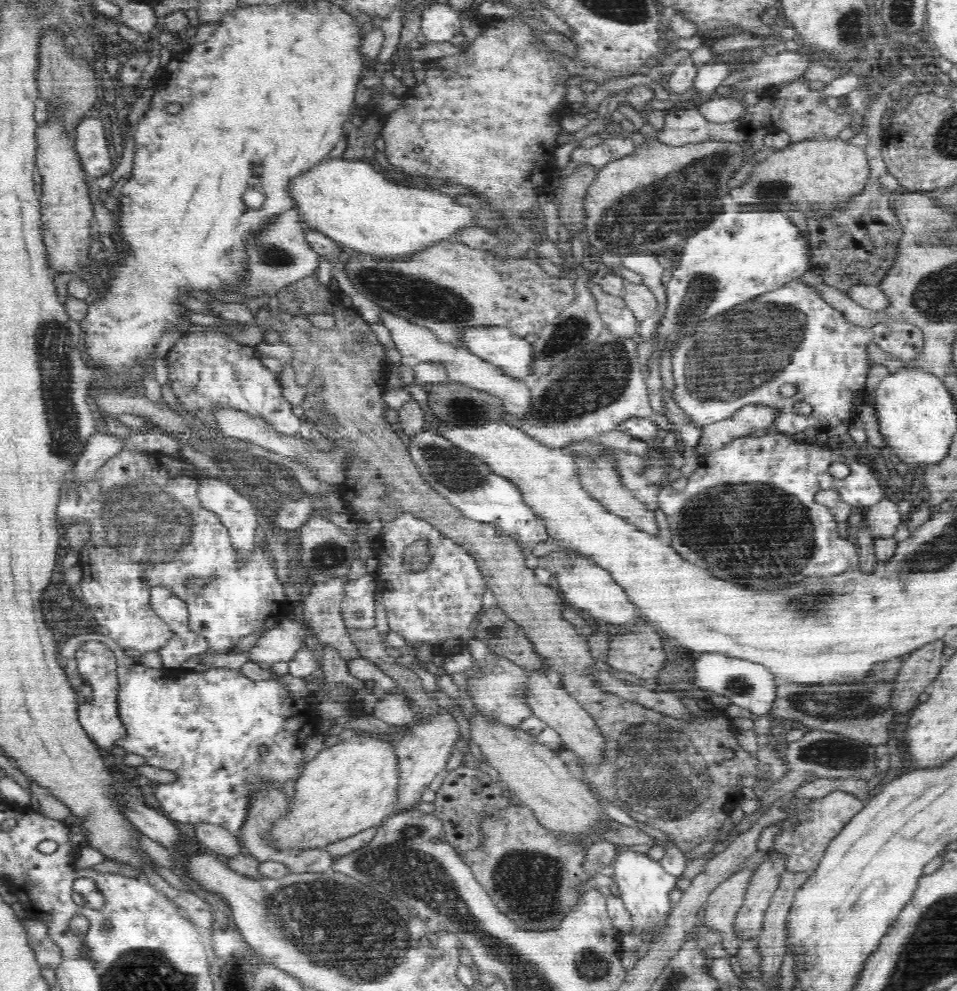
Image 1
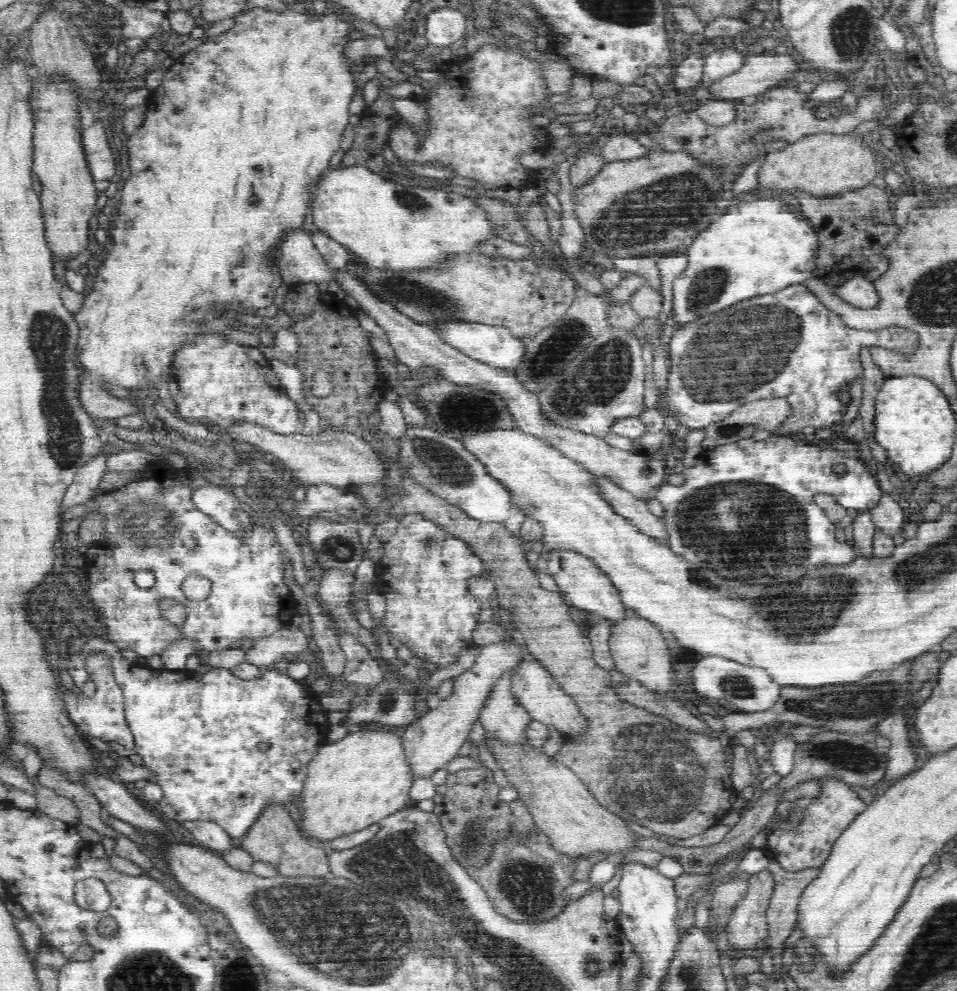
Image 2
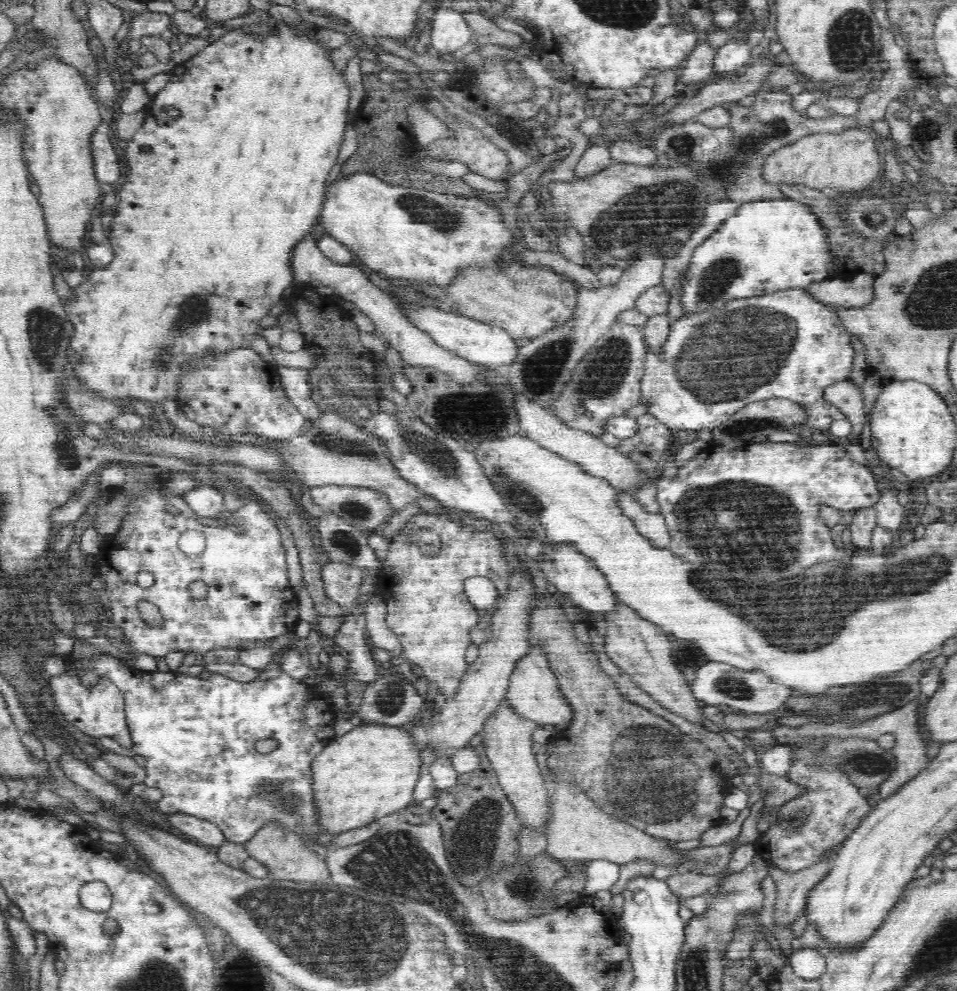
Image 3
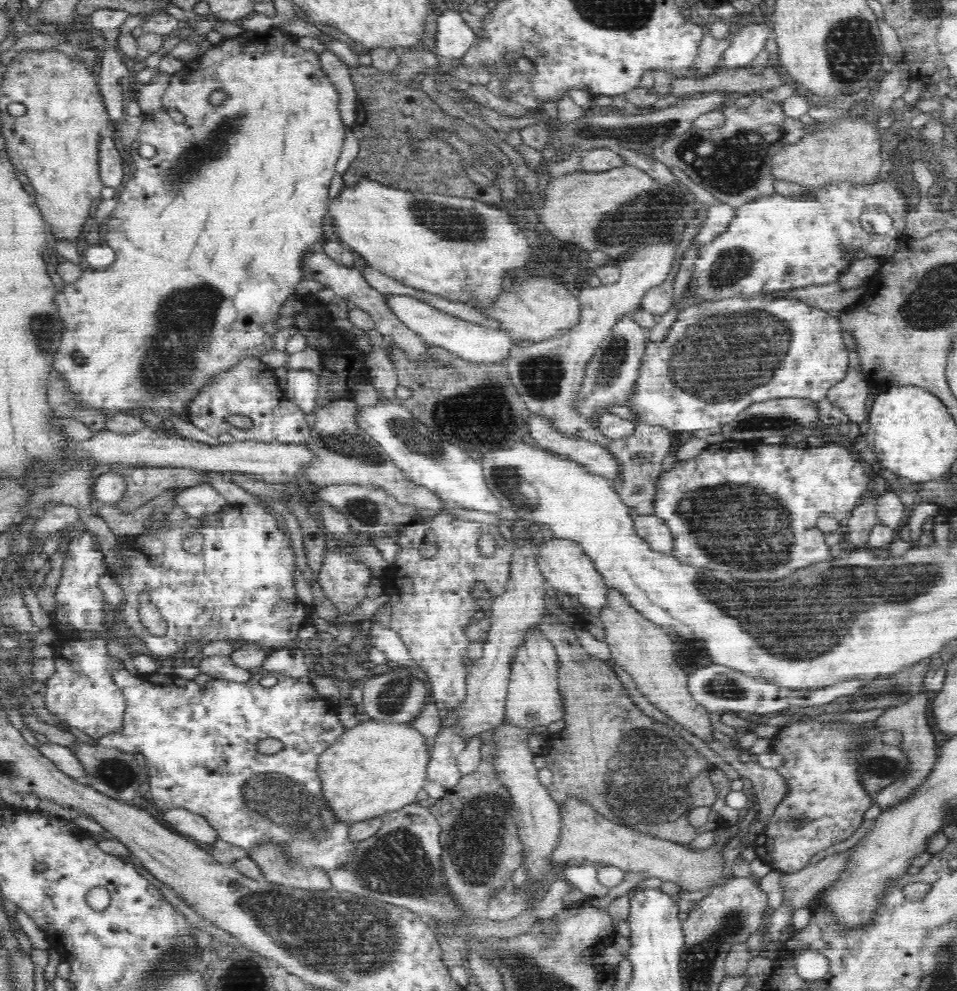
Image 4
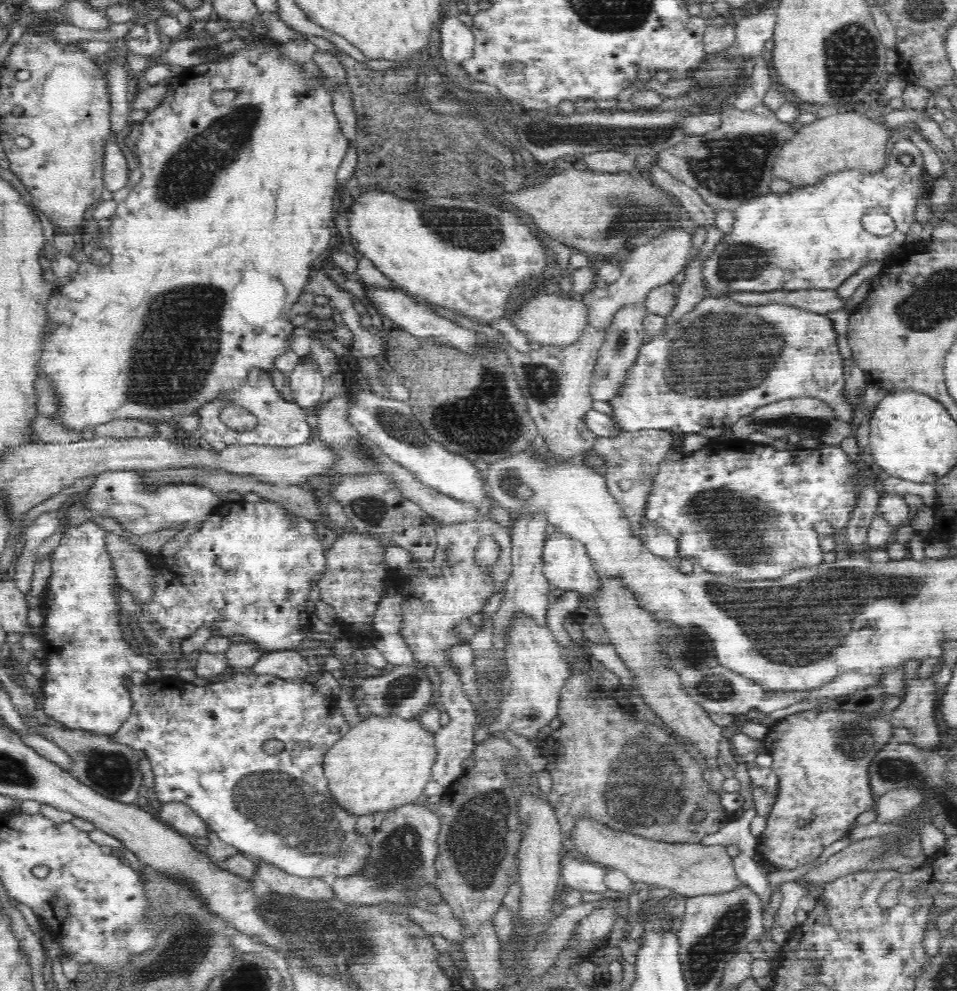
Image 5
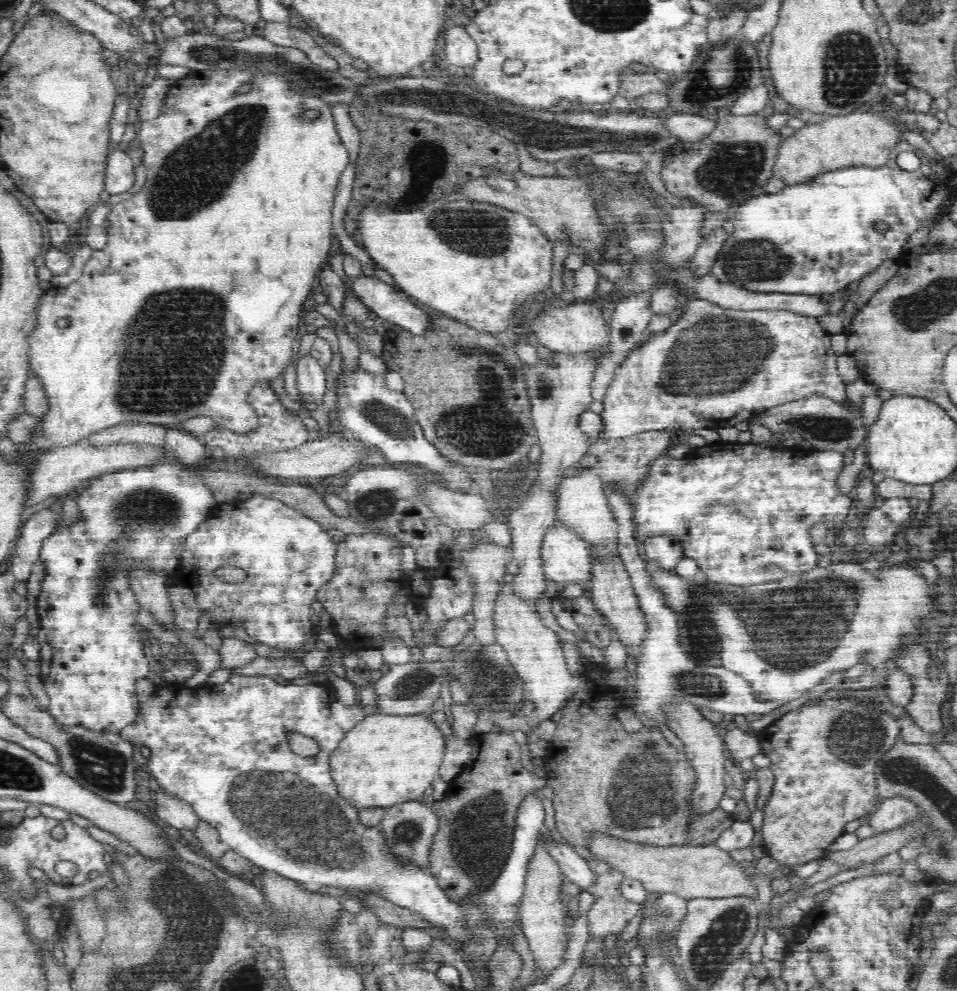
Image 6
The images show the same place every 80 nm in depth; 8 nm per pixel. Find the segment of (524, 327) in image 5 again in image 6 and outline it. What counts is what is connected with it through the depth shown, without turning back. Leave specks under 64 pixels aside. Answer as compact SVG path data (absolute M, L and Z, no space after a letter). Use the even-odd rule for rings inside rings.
M589 300L582 303L574 303L574 306L548 306L546 312L538 316L538 320L532 324L532 330L536 332L536 338L540 338L538 344L542 344L549 350L574 354L574 352L588 352L594 349L601 352L610 344L610 331L608 316L602 313L602 309Z

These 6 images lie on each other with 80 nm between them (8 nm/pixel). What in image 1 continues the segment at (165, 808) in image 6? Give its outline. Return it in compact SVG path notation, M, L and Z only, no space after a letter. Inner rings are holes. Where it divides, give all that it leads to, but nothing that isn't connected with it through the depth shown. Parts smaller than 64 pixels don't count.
M193 823L191 826L192 840L200 845L208 846L217 855L232 858L244 853L240 837L232 834L228 829L208 823Z

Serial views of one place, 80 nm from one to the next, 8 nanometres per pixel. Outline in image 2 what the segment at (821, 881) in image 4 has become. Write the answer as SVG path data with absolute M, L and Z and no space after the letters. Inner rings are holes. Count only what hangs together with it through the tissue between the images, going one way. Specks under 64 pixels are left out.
M770 861L766 866L766 869L771 872L775 885L768 910L765 914L768 923L768 934L766 934L766 938L761 941L760 947L766 954L771 954L771 956L775 958L775 961L779 961L779 957L784 951L784 941L796 927L796 918L798 918L796 908L798 902L800 902L800 896L802 896L804 888L820 874L820 868L809 868L798 872L788 872L777 862Z

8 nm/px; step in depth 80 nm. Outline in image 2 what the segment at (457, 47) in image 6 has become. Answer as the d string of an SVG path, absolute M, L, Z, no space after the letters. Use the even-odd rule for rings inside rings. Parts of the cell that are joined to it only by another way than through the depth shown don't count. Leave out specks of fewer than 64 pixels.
M438 8L427 16L422 27L428 43L440 47L454 47L454 44L460 44L466 34L466 20L458 10Z

